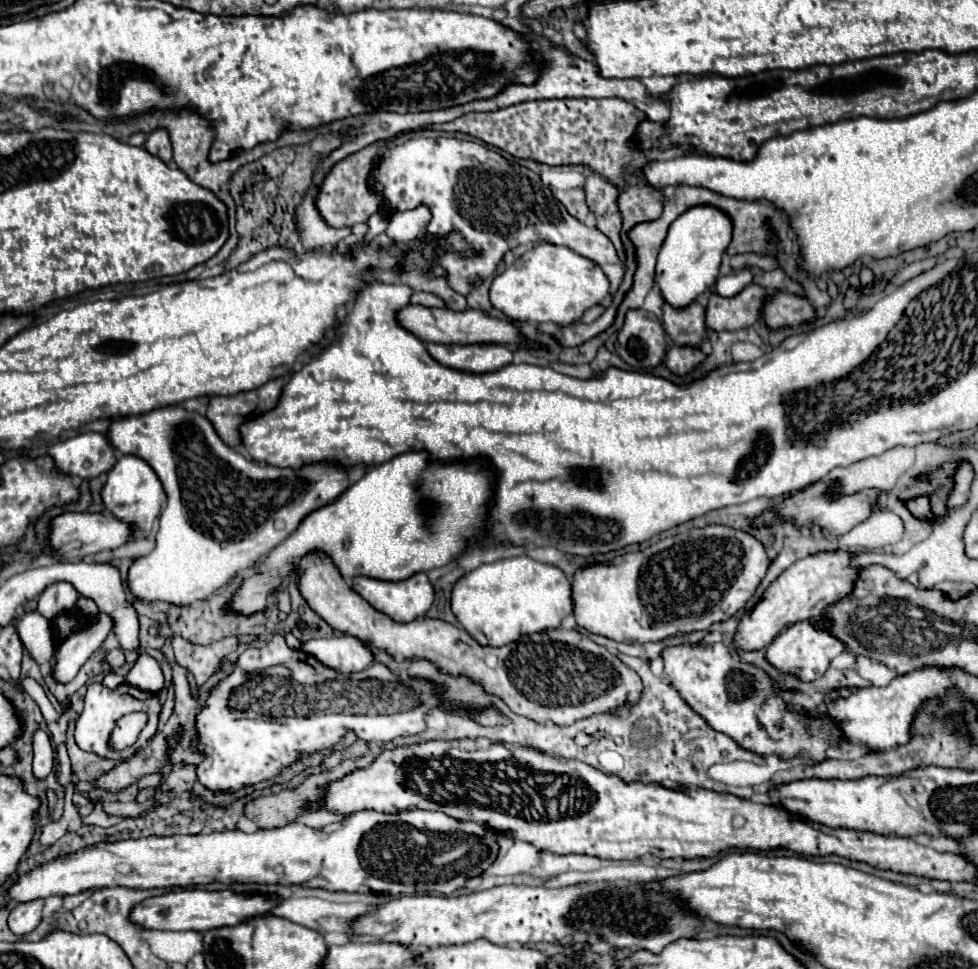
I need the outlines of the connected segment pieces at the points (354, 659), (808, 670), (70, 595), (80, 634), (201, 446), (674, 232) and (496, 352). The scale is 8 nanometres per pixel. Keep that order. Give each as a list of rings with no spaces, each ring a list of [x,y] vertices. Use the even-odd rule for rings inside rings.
[[[350,635],[310,639],[302,645],[302,651],[314,655],[320,663],[340,673],[362,671],[374,661],[368,645]]]
[[[822,617],[810,619],[810,621],[800,621],[796,625],[786,627],[766,649],[766,661],[770,665],[774,665],[778,671],[782,673],[790,673],[794,677],[798,677],[800,681],[816,681],[824,675],[824,671],[828,669],[830,661],[840,655],[844,651],[842,643],[836,641],[830,633],[826,633],[828,621],[824,621]],[[814,623],[820,623],[820,629],[814,627]]]
[[[54,583],[46,587],[38,597],[38,613],[48,619],[54,619],[56,615],[60,615],[60,611],[70,611],[76,601],[78,591],[70,583]]]
[[[98,613],[96,623],[92,623],[88,631],[76,631],[76,635],[64,639],[64,643],[58,647],[54,655],[56,657],[54,677],[62,683],[71,681],[92,653],[100,649],[110,631],[112,631],[112,617]]]
[[[178,405],[154,409],[144,415],[122,417],[110,425],[108,437],[120,453],[130,453],[144,459],[154,469],[164,485],[164,491],[168,493],[166,509],[160,515],[156,547],[148,555],[134,559],[128,569],[126,583],[132,601],[166,601],[174,605],[190,605],[198,599],[206,599],[210,593],[226,585],[238,569],[254,565],[260,555],[266,555],[270,549],[282,543],[312,509],[334,501],[348,487],[350,469],[338,463],[320,461],[300,469],[280,469],[250,461],[242,453],[228,447],[216,435],[212,423],[204,415],[184,411]],[[294,481],[308,481],[312,485],[304,487],[300,483],[298,489],[294,489]]]
[[[696,205],[684,211],[684,215],[678,215],[668,229],[656,265],[656,281],[664,301],[672,307],[686,307],[700,293],[708,291],[720,275],[720,261],[730,239],[732,219],[728,219],[728,215],[724,215],[718,207]]]
[[[428,343],[426,347],[428,353],[438,363],[460,371],[486,373],[512,363],[512,351],[506,345],[498,345],[498,343],[474,343],[474,345]]]

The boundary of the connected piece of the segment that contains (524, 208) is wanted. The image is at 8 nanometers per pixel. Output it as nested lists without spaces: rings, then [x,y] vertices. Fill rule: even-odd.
[[[418,137],[402,145],[386,147],[378,155],[378,165],[372,167],[368,187],[380,195],[380,213],[386,219],[396,211],[408,211],[420,205],[430,209],[432,219],[424,229],[424,235],[430,237],[420,237],[422,247],[430,243],[444,245],[446,237],[456,231],[464,237],[468,247],[476,251],[476,255],[466,257],[458,251],[444,249],[432,263],[432,267],[438,265],[444,269],[444,279],[460,295],[468,295],[474,289],[476,279],[492,275],[504,253],[520,245],[528,249],[548,241],[566,245],[598,265],[616,263],[614,245],[604,233],[574,219],[552,191],[542,185],[534,171],[488,151],[482,143],[456,137]]]

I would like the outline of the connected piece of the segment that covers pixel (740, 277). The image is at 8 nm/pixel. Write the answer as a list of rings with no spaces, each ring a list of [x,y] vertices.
[[[742,269],[742,271],[736,273],[736,275],[724,275],[724,277],[720,277],[718,283],[716,283],[716,287],[714,287],[714,291],[716,291],[718,295],[732,297],[732,295],[740,293],[740,291],[742,291],[746,285],[750,285],[750,283],[752,283],[752,273],[750,273],[750,269]]]

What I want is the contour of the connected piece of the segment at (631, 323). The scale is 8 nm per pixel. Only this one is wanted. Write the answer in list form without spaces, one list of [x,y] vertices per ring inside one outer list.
[[[644,309],[626,311],[624,325],[618,331],[616,353],[636,371],[656,367],[666,353],[664,329],[658,317]]]

